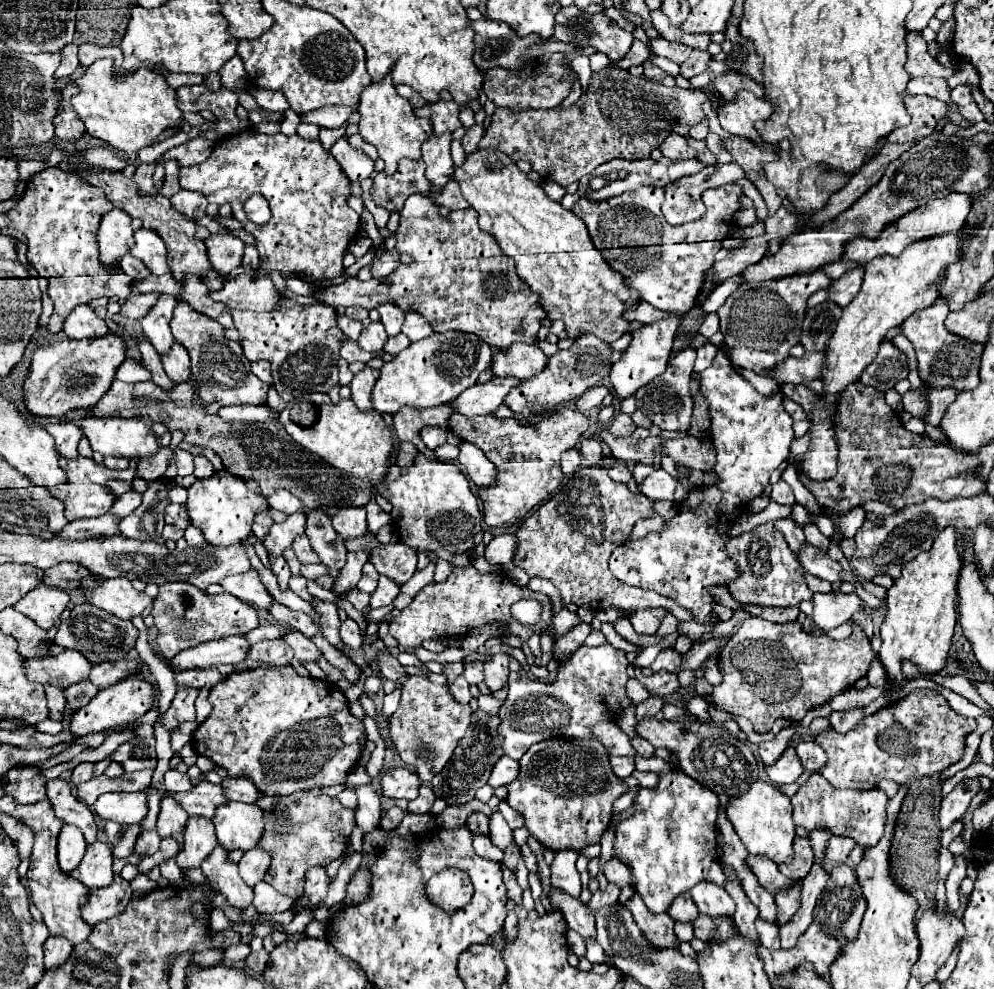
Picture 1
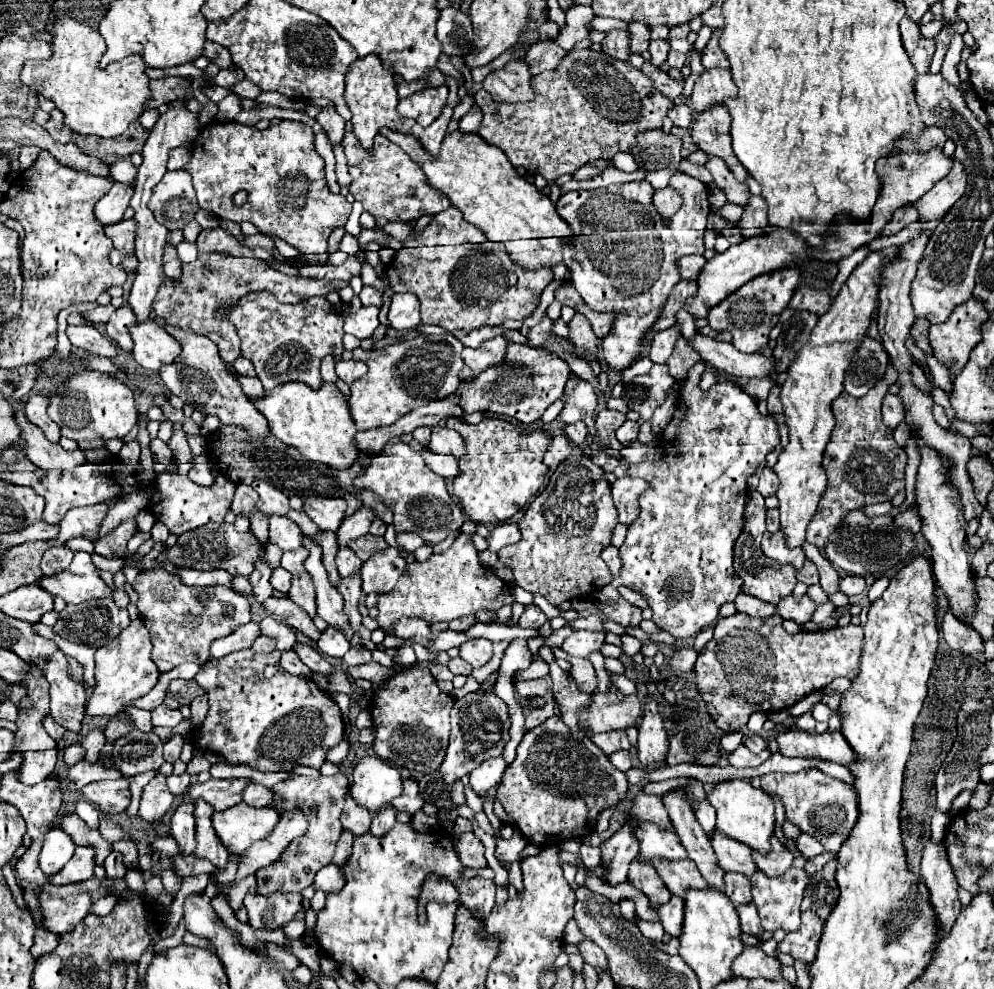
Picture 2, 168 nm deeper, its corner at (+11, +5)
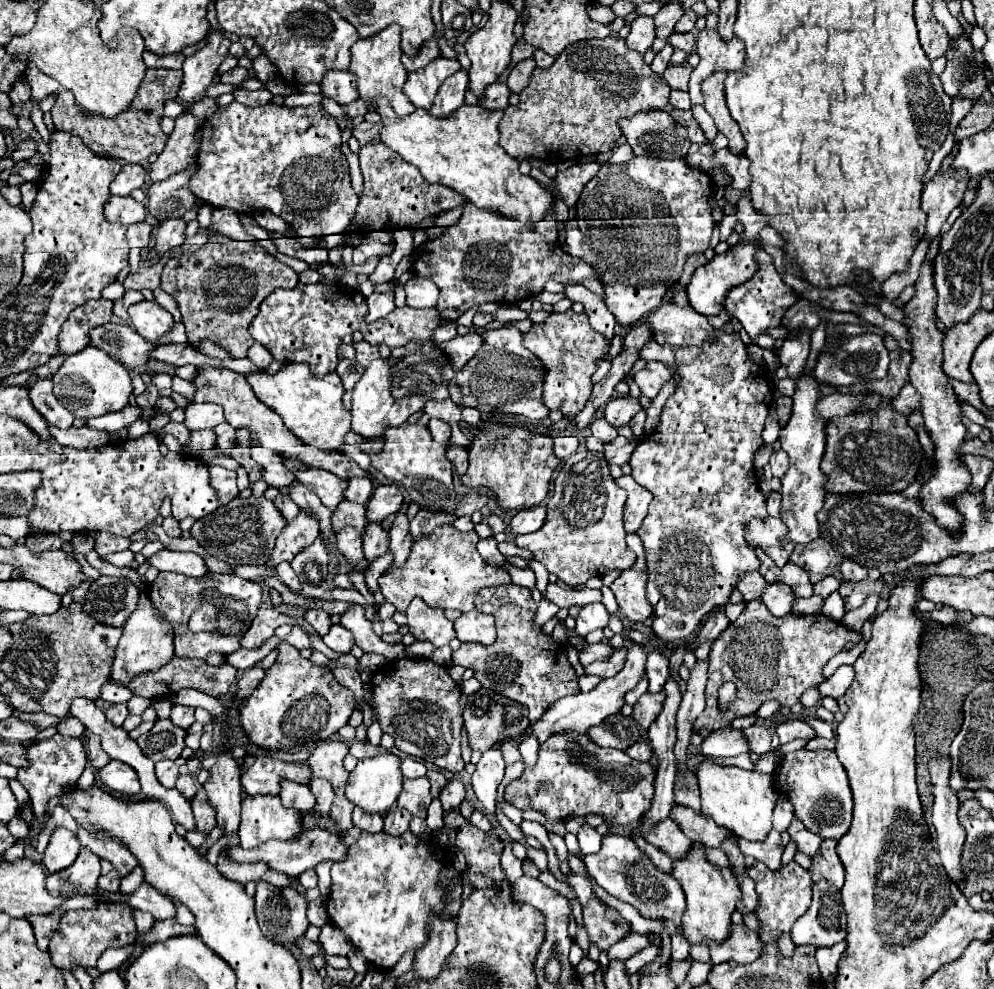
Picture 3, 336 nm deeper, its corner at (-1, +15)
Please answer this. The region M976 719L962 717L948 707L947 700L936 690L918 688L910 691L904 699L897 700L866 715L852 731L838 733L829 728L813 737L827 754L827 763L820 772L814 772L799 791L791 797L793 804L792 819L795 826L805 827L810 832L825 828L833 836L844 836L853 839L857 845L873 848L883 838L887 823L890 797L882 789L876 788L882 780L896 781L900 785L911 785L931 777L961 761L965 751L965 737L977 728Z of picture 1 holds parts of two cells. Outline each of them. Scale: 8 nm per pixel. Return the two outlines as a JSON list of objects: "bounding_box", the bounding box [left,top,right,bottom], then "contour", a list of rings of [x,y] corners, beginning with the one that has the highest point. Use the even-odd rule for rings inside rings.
[{"bounding_box":[814,689,977,791],"contour":[[[915,689],[904,699],[866,715],[852,731],[838,733],[829,728],[814,736],[815,743],[825,750],[828,759],[820,775],[841,790],[866,791],[876,788],[882,780],[909,786],[961,761],[966,748],[965,737],[977,728],[975,720],[953,711],[936,690]]]},{"bounding_box":[791,772,890,848],"contour":[[[814,772],[791,797],[794,809],[792,819],[795,826],[805,827],[809,832],[825,828],[833,833],[833,836],[851,838],[857,845],[873,848],[883,838],[888,820],[889,801],[890,797],[882,789],[873,788],[866,791],[836,789],[820,775],[820,772]]]}]

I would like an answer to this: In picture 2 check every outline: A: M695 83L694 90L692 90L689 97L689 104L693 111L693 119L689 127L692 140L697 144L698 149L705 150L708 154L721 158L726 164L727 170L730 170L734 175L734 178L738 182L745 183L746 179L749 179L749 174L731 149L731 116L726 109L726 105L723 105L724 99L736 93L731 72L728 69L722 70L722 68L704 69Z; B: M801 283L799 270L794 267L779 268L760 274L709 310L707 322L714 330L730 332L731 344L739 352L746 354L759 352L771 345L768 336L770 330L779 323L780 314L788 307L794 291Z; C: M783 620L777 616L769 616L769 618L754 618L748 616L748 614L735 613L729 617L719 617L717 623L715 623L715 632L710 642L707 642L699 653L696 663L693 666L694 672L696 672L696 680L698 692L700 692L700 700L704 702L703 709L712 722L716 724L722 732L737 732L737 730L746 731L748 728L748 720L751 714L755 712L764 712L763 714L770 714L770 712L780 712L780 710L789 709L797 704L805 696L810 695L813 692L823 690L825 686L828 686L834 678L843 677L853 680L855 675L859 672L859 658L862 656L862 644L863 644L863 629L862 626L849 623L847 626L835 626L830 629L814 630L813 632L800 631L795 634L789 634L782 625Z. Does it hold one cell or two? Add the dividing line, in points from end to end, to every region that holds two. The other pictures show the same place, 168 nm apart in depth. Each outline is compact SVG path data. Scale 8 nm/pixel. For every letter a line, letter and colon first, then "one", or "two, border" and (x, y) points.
A: two, border (722, 103), (713, 102), (703, 110), (693, 113)
B: one
C: one

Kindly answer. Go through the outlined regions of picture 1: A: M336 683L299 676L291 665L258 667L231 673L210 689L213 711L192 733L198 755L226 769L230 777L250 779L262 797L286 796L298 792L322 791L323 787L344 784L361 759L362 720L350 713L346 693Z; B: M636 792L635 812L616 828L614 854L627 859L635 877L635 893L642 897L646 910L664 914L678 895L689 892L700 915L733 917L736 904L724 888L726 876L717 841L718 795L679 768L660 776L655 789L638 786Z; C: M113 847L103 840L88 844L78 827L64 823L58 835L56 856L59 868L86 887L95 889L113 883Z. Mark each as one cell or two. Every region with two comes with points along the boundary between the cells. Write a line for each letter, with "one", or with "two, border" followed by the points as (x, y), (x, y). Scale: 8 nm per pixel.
A: one
B: two, border (723, 888), (715, 882), (702, 881), (687, 891)
C: two, border (87, 843), (80, 863), (69, 873)

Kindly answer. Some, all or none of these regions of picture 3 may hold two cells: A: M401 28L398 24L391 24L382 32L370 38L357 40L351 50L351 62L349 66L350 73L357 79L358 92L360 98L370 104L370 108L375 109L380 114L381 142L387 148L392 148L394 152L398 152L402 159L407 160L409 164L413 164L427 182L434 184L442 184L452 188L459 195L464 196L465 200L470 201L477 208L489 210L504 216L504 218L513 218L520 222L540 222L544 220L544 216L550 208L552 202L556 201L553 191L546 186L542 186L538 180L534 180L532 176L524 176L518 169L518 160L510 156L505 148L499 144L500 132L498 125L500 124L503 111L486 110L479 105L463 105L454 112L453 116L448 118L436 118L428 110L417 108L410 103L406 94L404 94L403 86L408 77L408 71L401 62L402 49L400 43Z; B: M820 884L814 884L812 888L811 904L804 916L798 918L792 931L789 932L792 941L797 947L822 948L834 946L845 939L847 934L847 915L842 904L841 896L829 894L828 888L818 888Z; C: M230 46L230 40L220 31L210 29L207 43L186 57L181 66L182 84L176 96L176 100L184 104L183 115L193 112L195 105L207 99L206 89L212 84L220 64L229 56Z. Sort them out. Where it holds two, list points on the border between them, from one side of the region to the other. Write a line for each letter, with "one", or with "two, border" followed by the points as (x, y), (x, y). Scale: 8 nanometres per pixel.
A: two, border (370, 103), (375, 96), (385, 96), (391, 108), (399, 117), (417, 109)
B: one
C: one

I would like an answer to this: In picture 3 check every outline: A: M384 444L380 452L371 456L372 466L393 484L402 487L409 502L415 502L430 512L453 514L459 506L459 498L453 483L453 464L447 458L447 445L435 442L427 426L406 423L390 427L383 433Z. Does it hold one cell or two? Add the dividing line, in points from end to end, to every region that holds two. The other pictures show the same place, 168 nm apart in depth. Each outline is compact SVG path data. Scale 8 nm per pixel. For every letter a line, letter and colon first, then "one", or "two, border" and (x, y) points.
A: one

